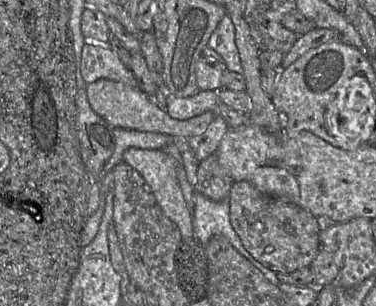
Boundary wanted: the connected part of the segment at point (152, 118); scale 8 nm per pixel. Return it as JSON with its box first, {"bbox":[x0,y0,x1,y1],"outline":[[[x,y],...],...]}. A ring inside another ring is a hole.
{"bbox":[86,79,217,138],"outline":[[[98,79],[94,82],[86,82],[86,94],[92,109],[113,127],[163,133],[175,138],[190,138],[202,134],[217,116],[215,112],[208,111],[187,120],[172,118],[139,88],[138,83],[136,86],[131,86],[109,79]]]}

